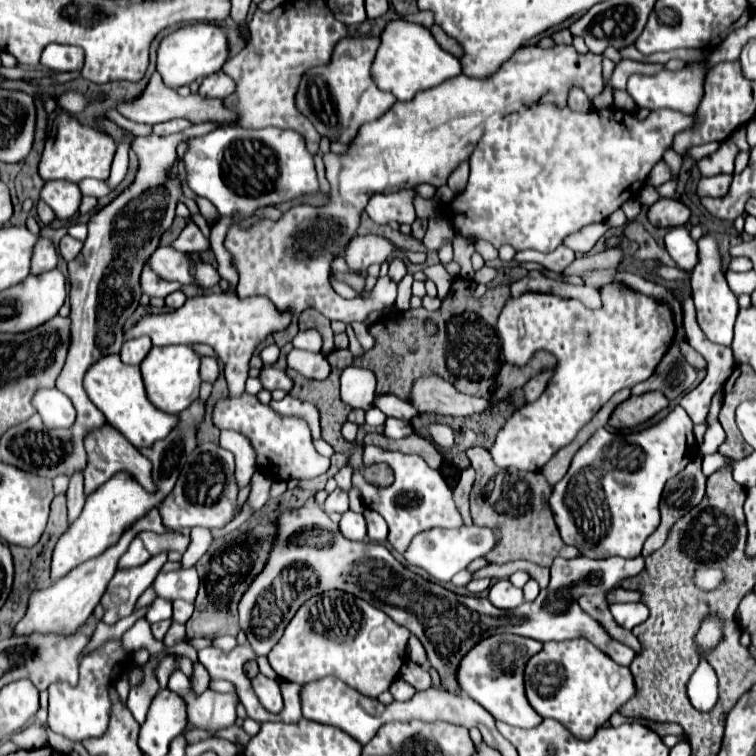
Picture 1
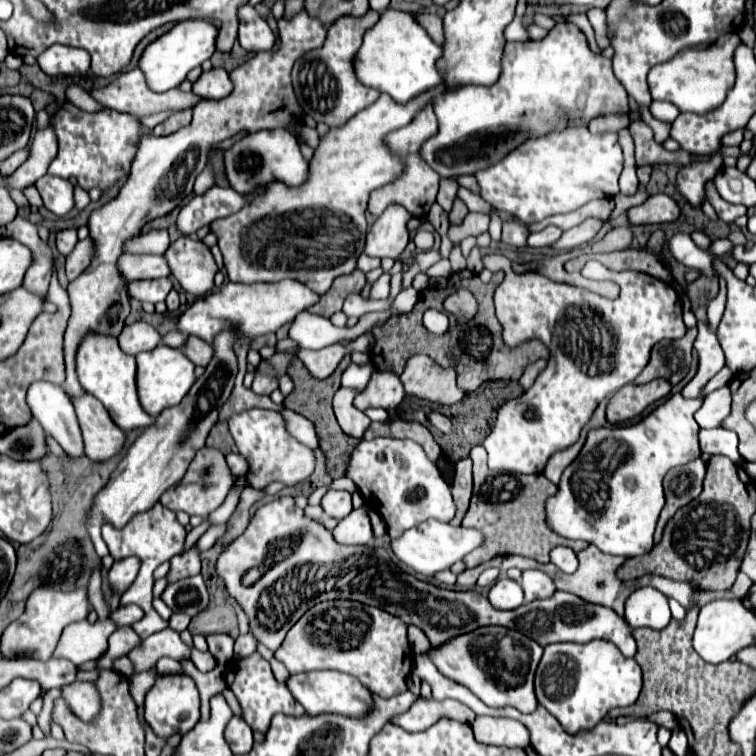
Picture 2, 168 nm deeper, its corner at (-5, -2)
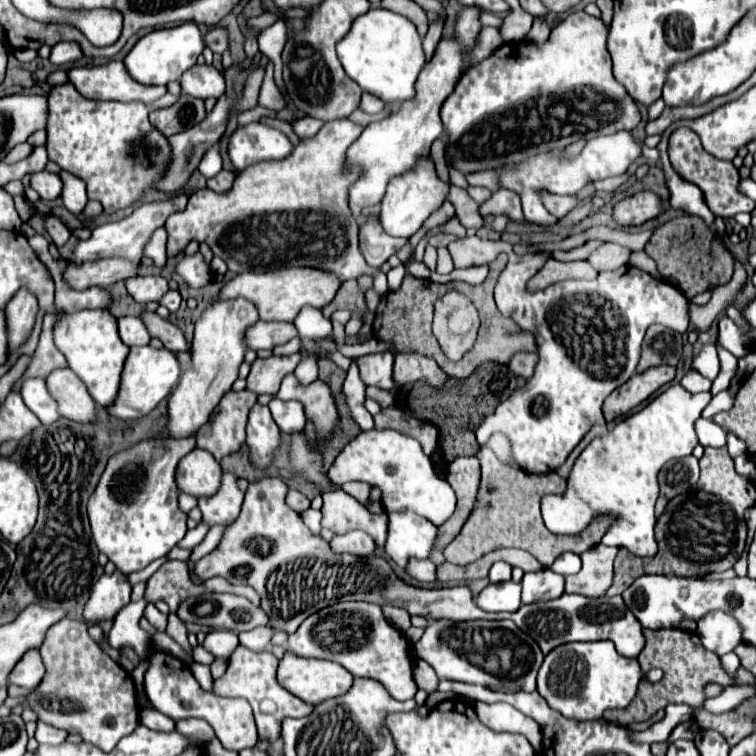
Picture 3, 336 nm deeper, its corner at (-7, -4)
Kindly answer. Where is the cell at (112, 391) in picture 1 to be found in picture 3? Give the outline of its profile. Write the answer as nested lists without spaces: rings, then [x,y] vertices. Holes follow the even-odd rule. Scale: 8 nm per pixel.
[[[83,309],[71,315],[59,313],[59,323],[55,323],[53,341],[57,349],[65,355],[69,367],[87,385],[89,395],[101,407],[109,407],[115,401],[123,363],[129,355],[129,347],[119,339],[117,319],[109,309]]]

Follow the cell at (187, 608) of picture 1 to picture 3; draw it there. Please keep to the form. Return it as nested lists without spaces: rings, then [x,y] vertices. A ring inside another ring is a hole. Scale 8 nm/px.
[[[169,613],[169,625],[167,625],[167,631],[165,631],[175,643],[179,643],[181,645],[181,649],[185,651],[185,655],[187,655],[187,659],[191,661],[191,645],[189,645],[189,641],[187,641],[187,629],[185,629],[185,625],[183,625],[183,621],[175,615],[175,613]]]

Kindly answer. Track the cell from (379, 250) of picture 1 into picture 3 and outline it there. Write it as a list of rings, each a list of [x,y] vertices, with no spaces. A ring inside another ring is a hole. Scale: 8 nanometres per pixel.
[[[431,155],[419,159],[417,167],[391,179],[387,193],[381,201],[381,225],[383,225],[383,229],[393,237],[411,237],[413,233],[419,231],[421,223],[443,205],[443,201],[447,199],[449,187],[451,187],[449,181],[439,179],[439,175],[435,171],[435,161],[431,159]]]

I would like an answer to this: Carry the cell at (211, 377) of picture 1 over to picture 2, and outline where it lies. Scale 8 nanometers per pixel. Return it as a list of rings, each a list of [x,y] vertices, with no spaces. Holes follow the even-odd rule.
[[[189,337],[185,343],[185,355],[199,367],[209,365],[209,359],[213,359],[213,347],[207,345],[199,337]]]

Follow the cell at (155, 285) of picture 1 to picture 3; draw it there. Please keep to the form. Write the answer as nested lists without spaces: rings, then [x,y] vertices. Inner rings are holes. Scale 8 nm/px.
[[[137,275],[135,279],[127,279],[125,283],[129,295],[141,305],[149,301],[161,301],[161,297],[169,291],[167,279],[159,275]]]

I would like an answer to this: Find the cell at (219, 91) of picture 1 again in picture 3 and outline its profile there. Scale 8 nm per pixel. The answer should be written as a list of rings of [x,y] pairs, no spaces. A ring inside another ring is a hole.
[[[195,65],[181,77],[181,93],[191,97],[219,99],[225,93],[225,79],[213,65]]]

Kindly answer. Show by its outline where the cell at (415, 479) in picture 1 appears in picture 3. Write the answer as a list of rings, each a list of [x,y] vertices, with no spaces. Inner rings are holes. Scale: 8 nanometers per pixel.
[[[371,429],[359,433],[351,443],[345,445],[345,449],[329,467],[329,479],[337,485],[347,481],[379,485],[383,491],[381,501],[387,511],[411,507],[417,515],[429,519],[435,525],[445,523],[455,511],[455,491],[445,479],[435,475],[431,459],[423,453],[419,441],[393,429]]]

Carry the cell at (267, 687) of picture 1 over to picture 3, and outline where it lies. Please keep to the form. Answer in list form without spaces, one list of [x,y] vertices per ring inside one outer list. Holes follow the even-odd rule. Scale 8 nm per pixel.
[[[239,645],[231,657],[229,657],[229,667],[223,673],[223,677],[213,679],[213,693],[219,697],[243,697],[249,701],[253,709],[253,717],[257,723],[257,733],[261,741],[275,743],[281,737],[281,723],[285,717],[303,717],[313,711],[313,705],[301,701],[299,697],[291,695],[287,689],[283,689],[277,679],[277,657],[271,651],[251,651],[243,645]]]

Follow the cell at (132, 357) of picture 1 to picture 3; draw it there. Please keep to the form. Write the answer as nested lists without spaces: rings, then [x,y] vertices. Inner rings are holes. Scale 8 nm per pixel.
[[[119,317],[119,337],[125,345],[149,345],[151,335],[139,317]]]

